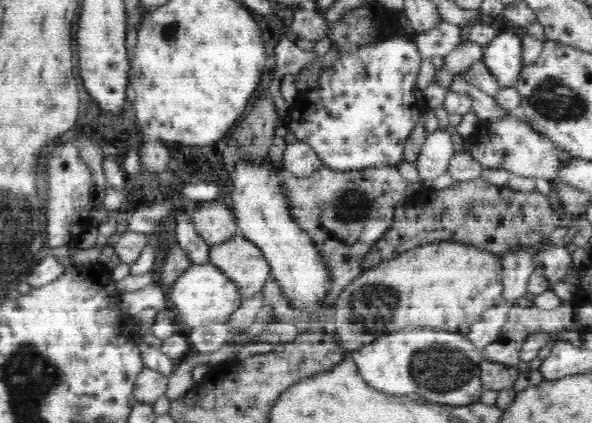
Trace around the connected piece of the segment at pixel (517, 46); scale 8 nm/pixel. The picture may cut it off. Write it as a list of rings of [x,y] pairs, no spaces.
[[[502,32],[498,34],[487,48],[483,50],[484,64],[498,79],[500,87],[515,87],[523,68],[523,40],[520,40],[514,32]]]

